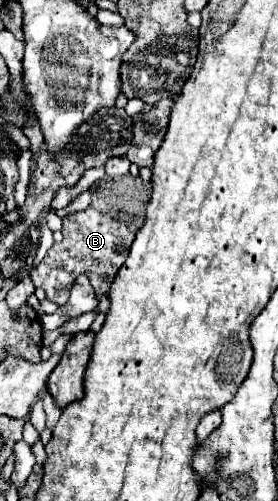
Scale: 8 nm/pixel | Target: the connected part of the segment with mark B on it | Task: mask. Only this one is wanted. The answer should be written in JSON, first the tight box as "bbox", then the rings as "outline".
{"bbox":[30,208,142,306],"outline":[[[86,208],[82,212],[74,212],[68,214],[64,218],[64,240],[60,244],[54,244],[46,258],[34,268],[34,272],[30,272],[30,278],[34,282],[36,288],[42,288],[46,292],[46,298],[56,302],[58,306],[66,304],[68,300],[68,292],[72,288],[72,284],[76,282],[76,278],[80,274],[86,274],[90,278],[90,284],[96,292],[96,296],[102,296],[110,290],[114,276],[118,274],[120,266],[124,264],[130,246],[134,242],[134,236],[140,228],[142,220],[114,220],[112,216],[98,212],[94,208]]]}

